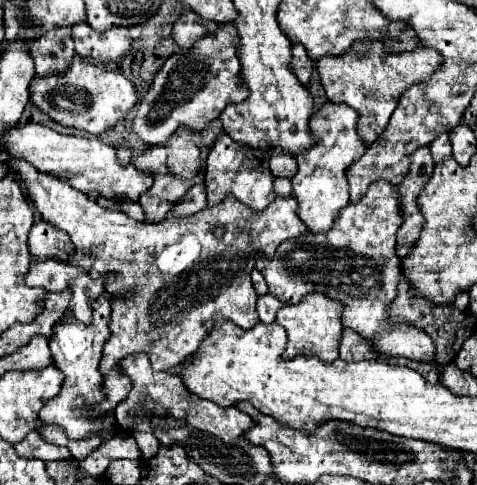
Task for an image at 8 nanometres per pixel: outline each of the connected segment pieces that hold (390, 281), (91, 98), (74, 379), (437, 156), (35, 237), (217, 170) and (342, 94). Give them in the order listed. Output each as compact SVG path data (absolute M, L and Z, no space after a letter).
M375 181L369 185L367 195L357 203L357 205L347 205L341 209L335 227L325 233L325 235L301 235L285 241L277 253L275 259L257 259L257 269L263 271L263 277L269 285L269 293L281 299L283 303L299 303L303 295L319 291L327 297L339 299L345 305L343 311L343 325L355 329L359 335L363 335L367 341L373 341L373 347L379 353L385 353L389 357L407 357L415 361L431 361L435 355L435 345L433 341L415 327L393 327L391 319L385 315L389 305L393 303L397 295L397 285L399 285L399 259L395 255L395 235L397 229L403 223L403 211L399 207L399 191L395 191L393 185L387 181Z
M73 59L71 67L63 75L47 75L43 79L35 75L29 87L29 95L31 103L59 125L75 127L91 135L99 135L105 129L113 127L137 103L137 91L125 75L105 71L83 59Z
M99 295L95 303L91 303L93 309L93 323L85 325L75 321L73 317L63 317L55 327L53 327L53 337L49 341L49 349L53 355L53 363L65 373L63 387L59 395L55 395L51 401L45 403L45 407L39 413L39 427L43 425L59 425L67 431L71 439L83 439L93 433L107 433L115 429L115 415L105 415L105 417L95 417L89 419L87 411L83 407L93 407L105 399L101 391L101 373L99 373L99 361L103 353L105 341L111 337L109 333L109 305L113 301L113 295Z
M441 133L431 145L429 145L429 151L433 155L433 161L435 163L441 163L443 157L451 157L451 143L449 143L449 135L447 133Z
M37 221L29 231L29 251L33 257L39 259L47 257L67 259L75 251L75 247L65 231L61 233L55 225L47 221Z
M221 133L207 157L207 181L205 181L207 205L221 203L227 195L233 195L239 201L243 201L247 207L251 207L255 213L263 211L277 197L273 191L273 175L267 163L269 163L267 153L237 143L227 133Z
M373 41L355 43L343 57L323 57L319 59L317 69L329 101L345 103L359 113L357 131L369 147L379 139L381 131L385 131L389 117L399 103L399 95L403 95L403 91L415 83L427 83L427 77L439 69L439 63L443 63L443 57L431 47L421 45L411 53L407 51L397 55L383 55L383 43Z

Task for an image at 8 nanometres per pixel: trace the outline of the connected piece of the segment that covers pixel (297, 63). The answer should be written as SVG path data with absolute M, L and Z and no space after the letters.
M293 45L293 63L291 65L293 65L293 73L299 77L301 85L307 85L309 77L313 73L313 61L307 55L307 51L303 51L303 47Z

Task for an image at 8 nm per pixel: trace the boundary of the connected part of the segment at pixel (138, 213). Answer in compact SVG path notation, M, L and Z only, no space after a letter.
M127 199L123 201L123 213L129 215L131 219L135 221L145 221L145 215L143 215L143 207L139 203L127 203Z

